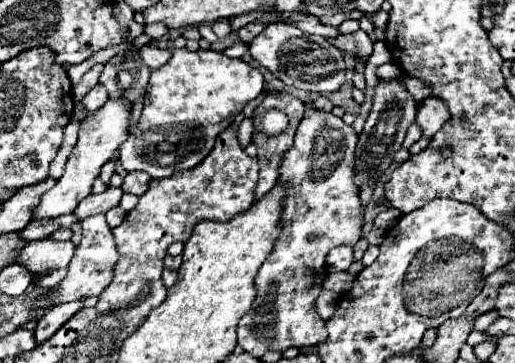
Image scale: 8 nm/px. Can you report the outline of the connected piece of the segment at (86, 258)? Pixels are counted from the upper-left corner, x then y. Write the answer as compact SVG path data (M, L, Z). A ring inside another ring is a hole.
M105 214L85 218L81 224L83 224L83 240L81 240L79 248L75 250L75 256L73 256L73 260L69 264L69 272L67 272L65 280L59 284L57 292L41 296L35 302L37 308L47 308L49 304L57 306L61 302L71 302L71 300L77 300L77 298L83 298L83 296L99 296L111 284L113 266L119 260L119 252L117 252L117 246L113 242L111 228L105 222Z

